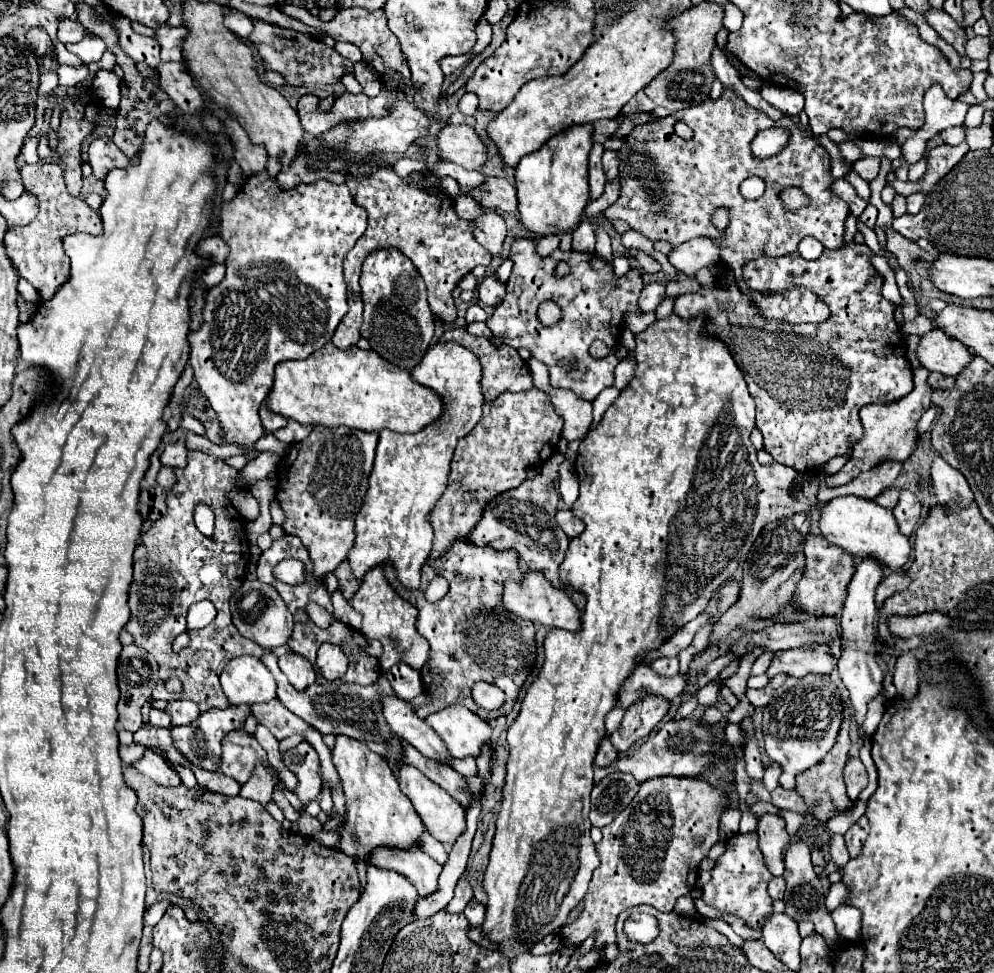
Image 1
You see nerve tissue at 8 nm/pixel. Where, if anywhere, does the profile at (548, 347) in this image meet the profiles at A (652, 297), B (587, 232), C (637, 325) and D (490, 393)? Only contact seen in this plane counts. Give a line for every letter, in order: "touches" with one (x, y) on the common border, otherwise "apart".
A: touches (638, 299)
B: touches (582, 252)
C: touches (628, 312)
D: touches (509, 346)

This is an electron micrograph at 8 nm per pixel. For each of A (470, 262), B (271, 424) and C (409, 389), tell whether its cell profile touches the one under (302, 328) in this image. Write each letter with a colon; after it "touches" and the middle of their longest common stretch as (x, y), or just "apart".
A: touches (356, 242)
B: touches (260, 419)
C: touches (290, 360)

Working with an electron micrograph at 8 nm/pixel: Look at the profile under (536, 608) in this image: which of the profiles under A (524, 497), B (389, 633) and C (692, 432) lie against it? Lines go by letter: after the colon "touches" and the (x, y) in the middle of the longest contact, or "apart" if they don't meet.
A: touches (556, 587)
B: apart
C: touches (569, 630)

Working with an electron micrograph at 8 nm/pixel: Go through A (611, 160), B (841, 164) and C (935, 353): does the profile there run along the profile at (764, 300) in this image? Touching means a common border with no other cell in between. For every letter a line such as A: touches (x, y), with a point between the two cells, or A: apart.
A: touches (619, 163)
B: touches (828, 156)
C: apart

